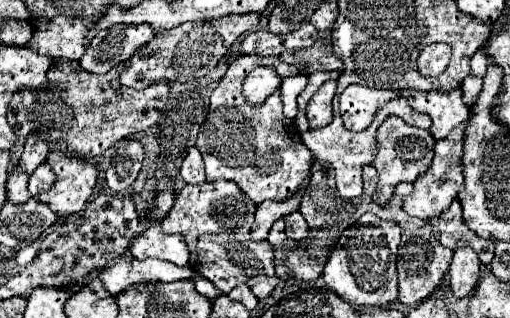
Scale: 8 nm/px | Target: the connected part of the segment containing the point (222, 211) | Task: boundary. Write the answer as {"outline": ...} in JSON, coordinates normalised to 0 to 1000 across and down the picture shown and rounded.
{"outline":[[[441,563],[406,569],[398,582],[363,582],[339,657],[316,695],[316,726],[351,733],[371,770],[371,840],[406,871],[441,928],[480,890],[496,928],[516,947],[547,890],[535,827],[535,770],[527,758],[496,758],[488,745],[504,645],[457,575]]]}

